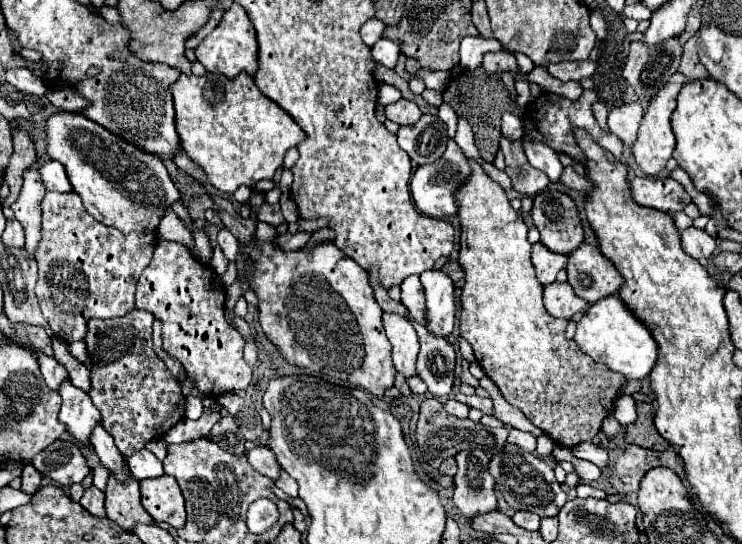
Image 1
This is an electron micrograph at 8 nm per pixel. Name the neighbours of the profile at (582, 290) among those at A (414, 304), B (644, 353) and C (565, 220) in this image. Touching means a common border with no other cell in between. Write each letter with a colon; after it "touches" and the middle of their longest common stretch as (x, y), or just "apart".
A: apart
B: touches (603, 298)
C: touches (576, 248)

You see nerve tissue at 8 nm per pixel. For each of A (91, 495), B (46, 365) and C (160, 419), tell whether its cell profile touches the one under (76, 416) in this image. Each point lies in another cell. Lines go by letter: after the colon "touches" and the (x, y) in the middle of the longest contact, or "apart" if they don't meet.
A: apart
B: touches (61, 382)
C: touches (94, 405)

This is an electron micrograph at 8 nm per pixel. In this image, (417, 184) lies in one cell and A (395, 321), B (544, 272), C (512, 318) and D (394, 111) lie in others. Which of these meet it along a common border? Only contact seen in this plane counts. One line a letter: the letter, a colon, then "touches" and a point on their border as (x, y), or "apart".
A: apart
B: apart
C: touches (461, 186)
D: apart

